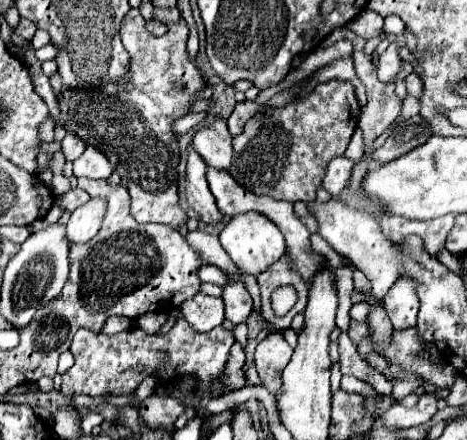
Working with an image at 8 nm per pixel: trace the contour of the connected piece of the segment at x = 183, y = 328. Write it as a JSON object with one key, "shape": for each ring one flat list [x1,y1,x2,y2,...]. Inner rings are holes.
{"shape":[[177,318,175,326,165,336,149,336,141,328,131,328,115,336,95,334,81,328,71,342,75,364,63,374,61,394,69,398,77,394,99,396,105,392,121,396,135,390,149,374,157,374,159,382,165,386,173,386,179,374,193,374,199,378,195,392,201,396,211,396,211,382,223,376,227,354,233,342,233,330,217,326,205,334,199,334,183,318]]}

